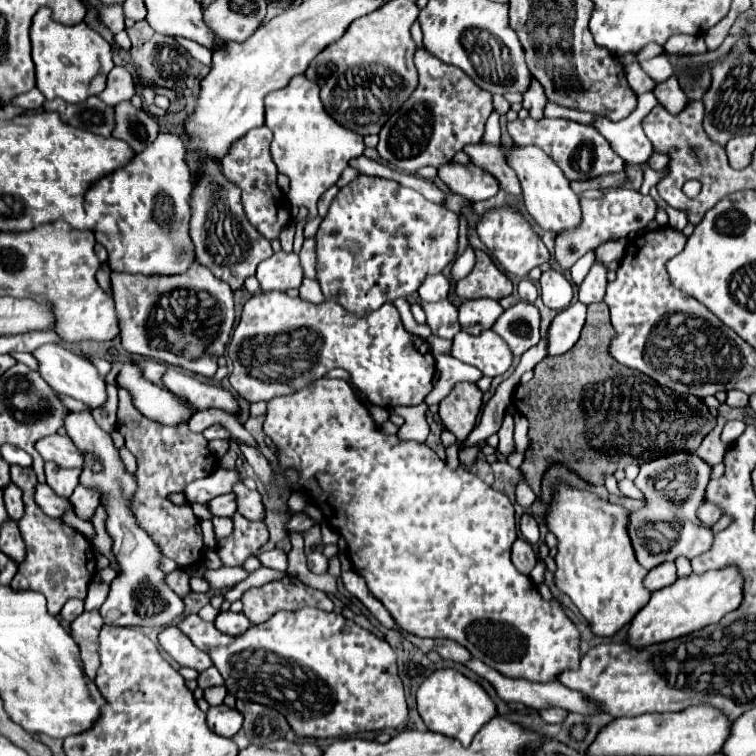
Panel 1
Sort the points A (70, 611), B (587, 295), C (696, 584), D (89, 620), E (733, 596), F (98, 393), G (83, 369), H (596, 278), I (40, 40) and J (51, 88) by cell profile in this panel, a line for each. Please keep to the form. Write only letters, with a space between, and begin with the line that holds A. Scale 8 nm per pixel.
A
B H
C E
D
F G
I J

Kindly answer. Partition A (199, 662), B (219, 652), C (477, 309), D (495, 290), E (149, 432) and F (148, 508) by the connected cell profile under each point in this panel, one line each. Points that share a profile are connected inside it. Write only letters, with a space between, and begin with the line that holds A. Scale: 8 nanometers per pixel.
A
B
C
D
E F

